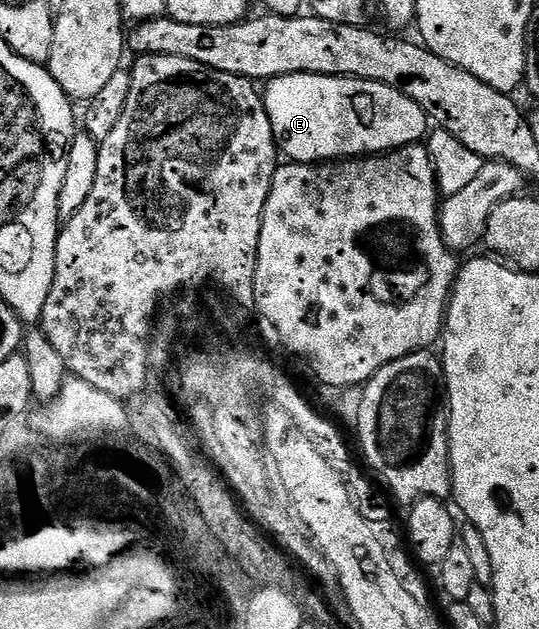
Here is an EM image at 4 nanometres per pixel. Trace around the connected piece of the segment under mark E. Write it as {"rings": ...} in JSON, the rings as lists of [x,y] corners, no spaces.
{"rings":[[[281,75],[265,87],[274,141],[281,154],[295,163],[369,157],[397,147],[413,147],[428,135],[426,111],[412,97],[383,83],[340,75]]]}

